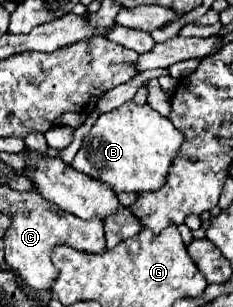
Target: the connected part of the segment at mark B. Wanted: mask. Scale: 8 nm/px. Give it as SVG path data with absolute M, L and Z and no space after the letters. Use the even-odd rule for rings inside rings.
M124 102L120 108L98 116L92 130L84 136L82 148L72 160L72 168L112 186L114 192L152 192L164 184L166 172L180 148L180 140L184 140L184 136L180 136L180 130L176 130L166 116L162 116L150 106L136 106L132 102Z

